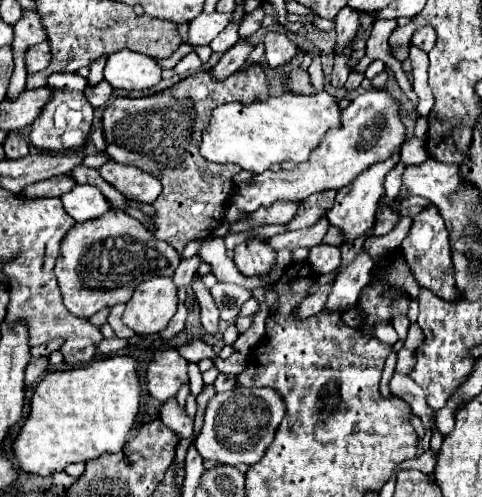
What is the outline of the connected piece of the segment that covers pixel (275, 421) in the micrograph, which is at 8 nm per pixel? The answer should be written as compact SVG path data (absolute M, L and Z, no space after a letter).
M234 388L230 392L216 394L208 402L204 426L194 446L200 456L218 460L222 464L254 464L254 456L260 460L274 440L276 428L284 414L284 400L272 388Z

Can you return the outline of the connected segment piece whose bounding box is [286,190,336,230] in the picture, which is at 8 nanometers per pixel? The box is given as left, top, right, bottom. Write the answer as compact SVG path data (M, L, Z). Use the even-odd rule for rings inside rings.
M336 190L312 194L304 204L300 204L300 212L294 216L294 220L286 228L294 230L294 228L304 228L304 226L316 224L318 218L324 216L328 212L328 208L332 208L334 198L336 198Z

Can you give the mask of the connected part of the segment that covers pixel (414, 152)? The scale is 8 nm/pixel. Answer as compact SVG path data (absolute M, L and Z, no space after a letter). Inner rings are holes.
M412 138L407 140L400 151L399 163L408 165L421 164L429 158L425 140Z

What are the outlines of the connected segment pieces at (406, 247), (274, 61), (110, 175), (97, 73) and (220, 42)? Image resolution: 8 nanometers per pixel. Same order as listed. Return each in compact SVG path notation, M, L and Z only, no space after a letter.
M428 206L412 218L410 232L404 238L400 250L422 288L428 288L430 292L434 292L438 298L444 298L444 300L456 300L460 296L454 286L454 272L452 272L452 258L450 258L452 250L448 244L448 230L436 206Z
M268 32L264 44L266 44L266 62L270 68L278 68L298 54L294 42L288 40L288 36L282 32Z
M110 160L102 168L98 168L98 172L120 194L128 196L128 200L152 204L162 192L160 180L136 166L124 166Z
M103 56L102 58L99 58L96 60L96 62L93 62L89 67L89 75L87 77L88 82L92 86L96 86L99 82L101 82L104 79L103 71L104 66L106 65L107 56Z
M232 20L232 24L228 24L212 42L210 42L210 48L214 52L220 52L224 54L228 48L232 48L240 38L238 38L238 20Z

